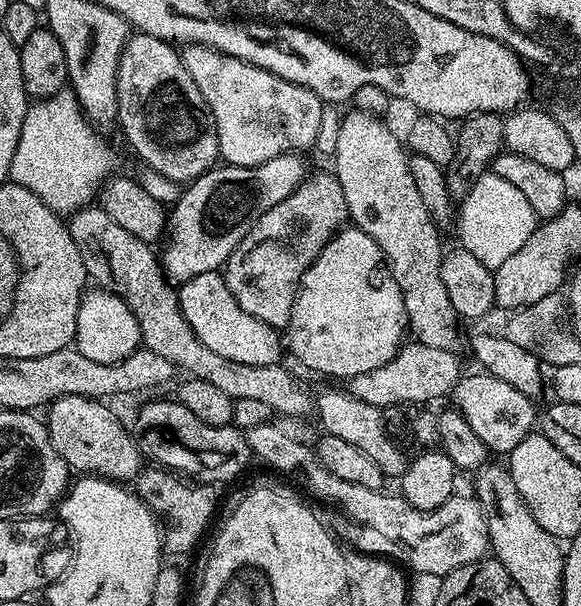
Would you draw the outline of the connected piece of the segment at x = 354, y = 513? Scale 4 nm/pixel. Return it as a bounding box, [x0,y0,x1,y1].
[247,422,489,577]

